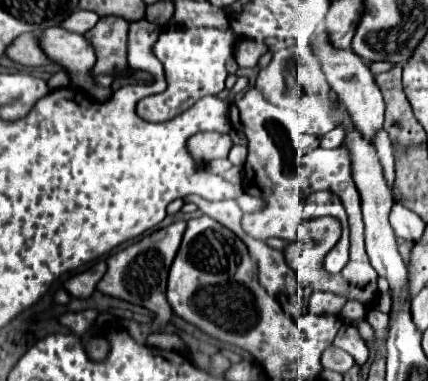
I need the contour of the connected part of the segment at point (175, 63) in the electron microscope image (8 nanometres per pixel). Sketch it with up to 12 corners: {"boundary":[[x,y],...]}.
{"boundary":[[232,27],[162,29],[152,53],[168,89],[138,103],[152,123],[218,95]]}

